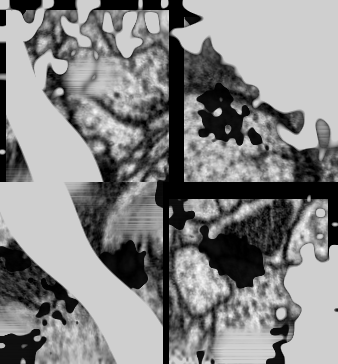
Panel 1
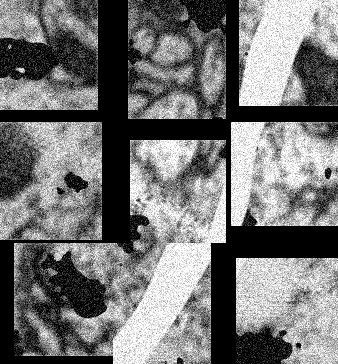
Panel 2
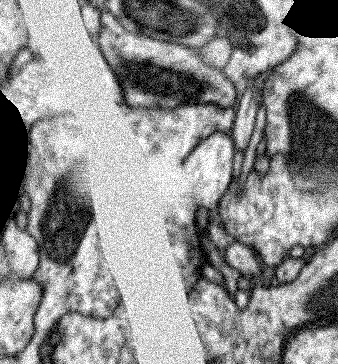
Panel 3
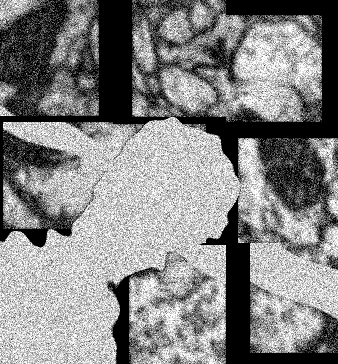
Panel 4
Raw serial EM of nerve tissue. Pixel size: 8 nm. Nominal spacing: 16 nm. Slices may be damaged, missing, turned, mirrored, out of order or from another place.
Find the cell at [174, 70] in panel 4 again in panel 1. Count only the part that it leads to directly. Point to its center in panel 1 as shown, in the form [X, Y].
[203, 284]

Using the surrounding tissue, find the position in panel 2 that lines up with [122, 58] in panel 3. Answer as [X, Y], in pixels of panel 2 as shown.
[61, 32]

